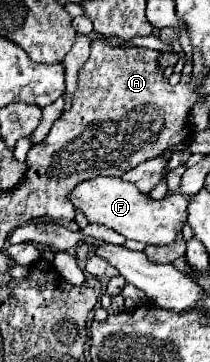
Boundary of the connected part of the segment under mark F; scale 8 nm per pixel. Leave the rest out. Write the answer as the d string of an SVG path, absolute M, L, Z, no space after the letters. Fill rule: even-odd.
M101 176L101 178L91 178L89 182L81 182L81 186L73 190L71 202L87 216L89 222L103 224L123 234L125 238L155 246L173 244L177 236L181 236L183 226L187 222L187 198L183 194L169 194L163 200L153 200L147 194L139 192L137 186L121 178Z

